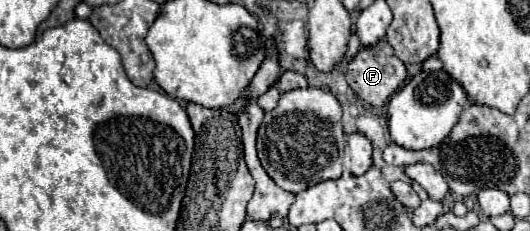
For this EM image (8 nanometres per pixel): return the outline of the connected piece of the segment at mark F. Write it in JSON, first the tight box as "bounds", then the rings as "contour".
{"bounds":[345,39,405,109],"contour":[[[381,39],[377,45],[369,47],[369,49],[361,49],[353,61],[345,67],[345,77],[347,77],[347,83],[351,85],[351,89],[355,91],[357,97],[361,97],[367,105],[375,107],[375,109],[381,109],[393,93],[397,93],[397,89],[401,87],[401,83],[405,81],[405,65],[403,61],[393,53],[391,45]]]}

